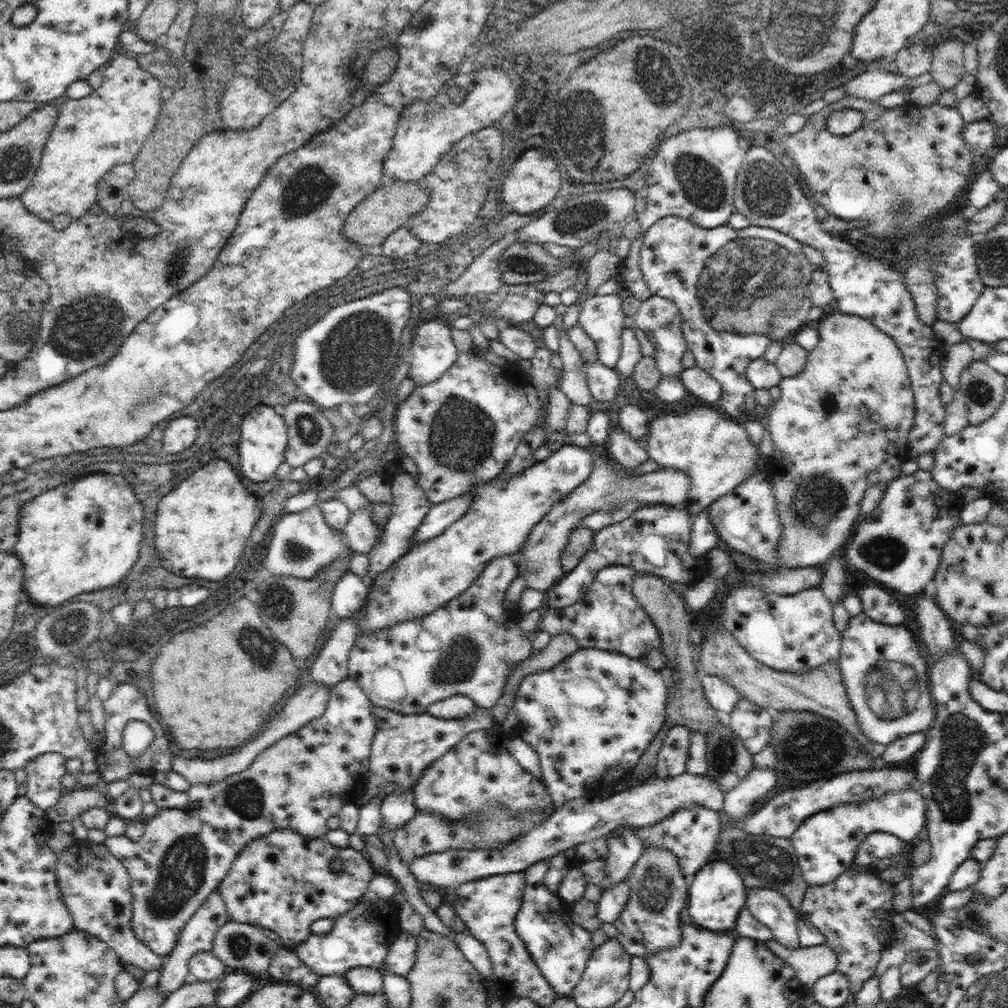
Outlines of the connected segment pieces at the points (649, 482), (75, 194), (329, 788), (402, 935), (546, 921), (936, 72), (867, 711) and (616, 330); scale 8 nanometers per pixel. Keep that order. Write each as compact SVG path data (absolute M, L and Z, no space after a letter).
M595 446L590 447L594 457L594 466L590 476L570 494L551 506L544 518L538 521L538 525L530 531L521 549L520 560L517 560L515 556L517 575L524 577L527 588L548 592L563 576L566 576L560 564L562 550L566 549L570 541L570 532L580 526L582 519L594 511L621 509L634 501L664 505L682 505L688 502L689 478L681 470L660 466L658 471L631 477L626 471L619 471L619 467L611 458L608 458L608 455L598 452Z
M114 54L110 62L108 62L108 68L102 78L102 86L98 90L93 90L88 96L78 99L77 101L68 98L61 100L59 104L60 114L46 144L44 145L44 152L42 153L38 170L35 172L26 192L19 196L23 205L29 210L29 212L46 221L50 221L50 218L56 214L69 214L73 220L76 220L86 213L89 208L97 202L98 182L100 179L111 168L114 168L114 166L132 163L133 160L137 158L137 154L139 153L140 148L142 148L143 142L151 135L163 108L163 100L160 96L162 88L162 83L158 81L158 78L140 67L137 58L134 59L129 58L128 56L123 56L122 54Z
M346 677L344 680L331 686L331 693L328 704L322 716L312 719L307 722L302 728L287 734L284 738L277 740L272 746L269 746L262 752L257 754L252 765L246 770L238 774L232 774L220 782L192 782L184 785L188 795L188 805L181 809L163 808L152 817L149 823L145 824L145 833L143 838L139 838L136 842L132 842L125 835L106 837L103 842L110 852L124 865L131 878L131 891L133 894L133 917L131 918L131 927L137 939L144 943L154 954L166 957L169 952L176 946L177 936L184 928L184 925L192 918L192 915L198 910L198 907L206 900L206 897L217 890L220 886L221 880L228 874L230 867L237 855L240 854L250 841L255 841L260 837L266 837L268 834L276 832L276 830L292 830L292 832L300 833L300 836L318 839L325 837L329 831L327 825L330 817L336 816L340 813L342 807L349 803L357 803L360 794L365 784L365 774L369 769L369 760L371 755L371 744L374 740L377 731L375 720L373 717L373 702L368 698L368 695L362 690L361 685L358 684L353 678Z
M401 931L392 943L389 953L385 958L385 970L398 976L407 976L415 963L415 952L417 949L416 936L409 932Z
M550 858L539 860L523 871L524 896L520 910L514 916L513 926L554 992L560 997L569 997L582 978L594 948L591 933L572 920L572 906L544 885L549 861Z
M962 42L943 43L933 52L930 71L934 81L945 91L953 90L966 75Z
M859 612L849 618L848 628L841 633L841 649L838 668L845 684L845 689L856 715L861 731L876 744L889 745L903 736L928 732L935 719L933 697L920 698L918 678L928 677L928 663L924 658L924 646L918 632L910 631L904 625L887 625L872 620L866 613Z
M618 292L609 295L594 295L583 301L577 322L593 338L598 359L608 368L615 368L622 349L622 331L627 314L623 311L622 296Z

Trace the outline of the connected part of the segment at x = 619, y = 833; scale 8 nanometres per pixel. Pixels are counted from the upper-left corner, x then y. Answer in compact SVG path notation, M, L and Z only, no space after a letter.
M620 825L607 838L607 847L605 886L610 887L627 880L645 846L635 827Z

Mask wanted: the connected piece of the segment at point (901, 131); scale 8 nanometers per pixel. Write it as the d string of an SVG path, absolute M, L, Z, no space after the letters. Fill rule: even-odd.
M846 96L842 100L838 100L838 102L824 105L821 112L810 116L809 120L806 120L806 124L802 126L802 130L790 135L785 140L786 156L782 156L780 161L786 170L790 170L791 172L795 170L796 172L799 171L799 173L802 173L810 188L812 201L815 205L823 206L830 215L841 217L846 222L862 221L865 231L878 238L886 238L889 235L894 236L894 238L910 238L910 234L914 234L914 230L918 230L918 226L928 226L930 218L932 220L933 216L946 214L948 208L950 208L950 204L956 200L958 194L970 186L973 154L968 150L965 138L963 137L964 126L966 126L966 123L964 123L964 119L962 119L962 115L960 115L960 111L956 107L944 107L938 103L921 106L906 102L896 108L885 108L878 101ZM843 108L860 111L864 115L862 126L850 135L830 134L828 132L827 120L835 111L841 111Z

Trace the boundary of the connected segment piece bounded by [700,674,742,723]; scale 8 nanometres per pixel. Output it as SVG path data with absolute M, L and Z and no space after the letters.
M701 674L700 679L705 697L711 707L717 711L717 717L727 723L731 719L733 708L742 697L739 690L725 680L712 678L707 674Z

